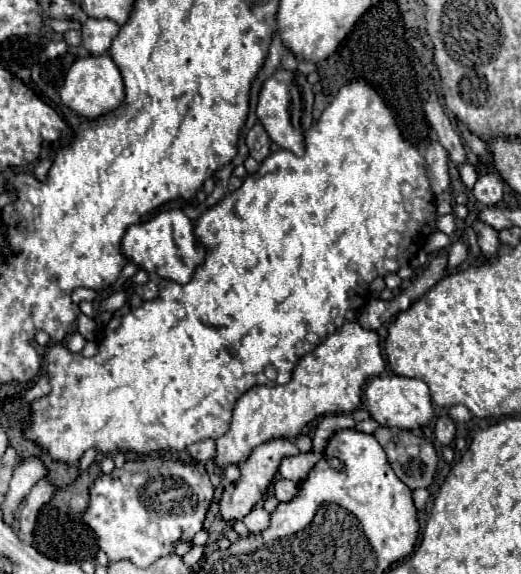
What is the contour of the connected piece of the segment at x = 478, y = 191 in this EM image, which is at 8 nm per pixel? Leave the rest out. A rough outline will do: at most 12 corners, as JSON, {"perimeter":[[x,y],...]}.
{"perimeter":[[495,173],[477,179],[473,195],[483,205],[497,205],[503,181]]}

